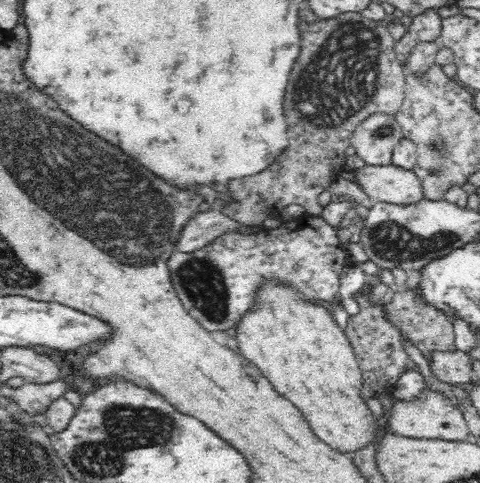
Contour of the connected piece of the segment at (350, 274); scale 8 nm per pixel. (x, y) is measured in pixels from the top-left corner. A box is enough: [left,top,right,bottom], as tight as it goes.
[337,266,369,316]

